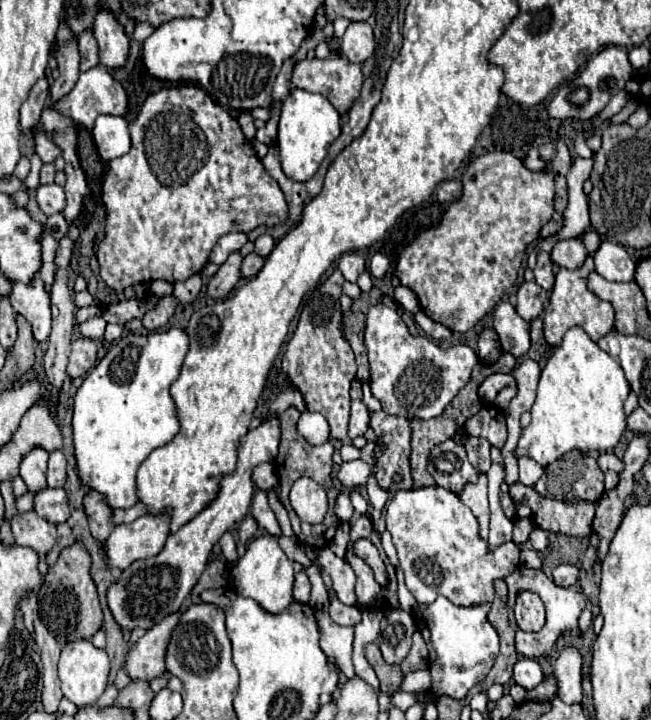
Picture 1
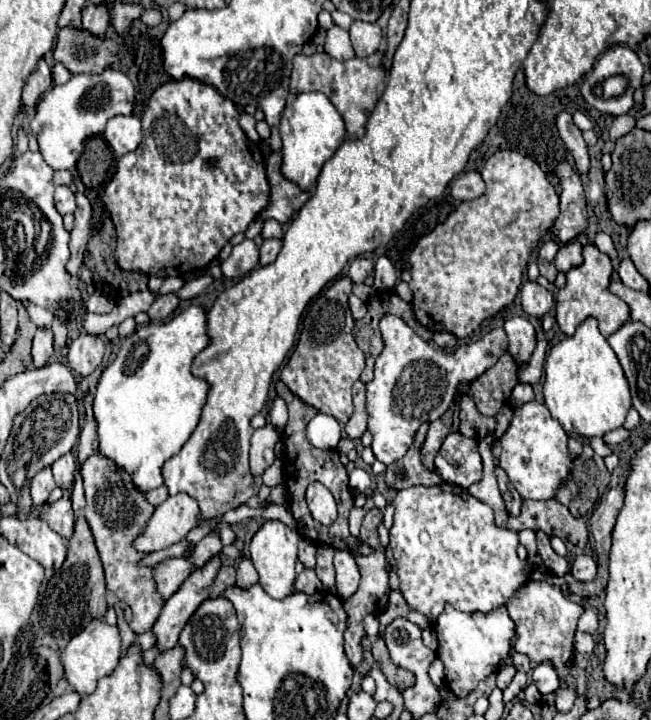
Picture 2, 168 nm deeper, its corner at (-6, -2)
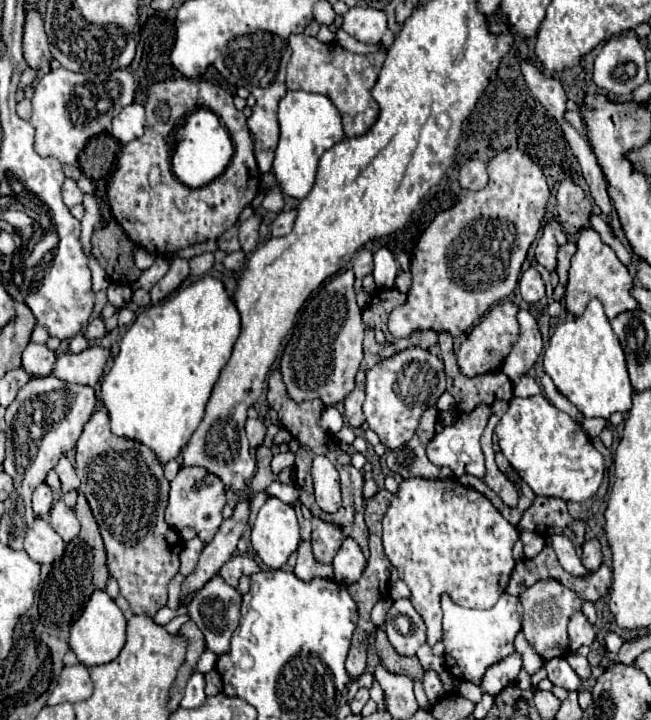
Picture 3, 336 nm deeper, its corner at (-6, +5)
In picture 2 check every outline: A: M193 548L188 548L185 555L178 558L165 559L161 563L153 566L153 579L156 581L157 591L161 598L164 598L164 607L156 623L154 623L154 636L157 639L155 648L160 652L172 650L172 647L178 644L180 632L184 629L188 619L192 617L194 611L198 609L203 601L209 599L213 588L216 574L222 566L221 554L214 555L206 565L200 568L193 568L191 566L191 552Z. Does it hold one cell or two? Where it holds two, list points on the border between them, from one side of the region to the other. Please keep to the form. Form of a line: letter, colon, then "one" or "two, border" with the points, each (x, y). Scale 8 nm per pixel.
A: two, border (194, 569), (179, 585), (165, 600)

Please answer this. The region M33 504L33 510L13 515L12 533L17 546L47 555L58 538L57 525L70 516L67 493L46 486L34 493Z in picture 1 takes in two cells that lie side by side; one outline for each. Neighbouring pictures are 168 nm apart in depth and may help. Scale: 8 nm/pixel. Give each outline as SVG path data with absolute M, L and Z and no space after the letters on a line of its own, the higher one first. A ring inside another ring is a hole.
M45 487L34 493L33 499L36 514L55 525L68 520L70 516L69 501L64 488Z
M33 510L14 514L11 528L17 546L34 549L40 555L47 555L58 538L57 525Z

